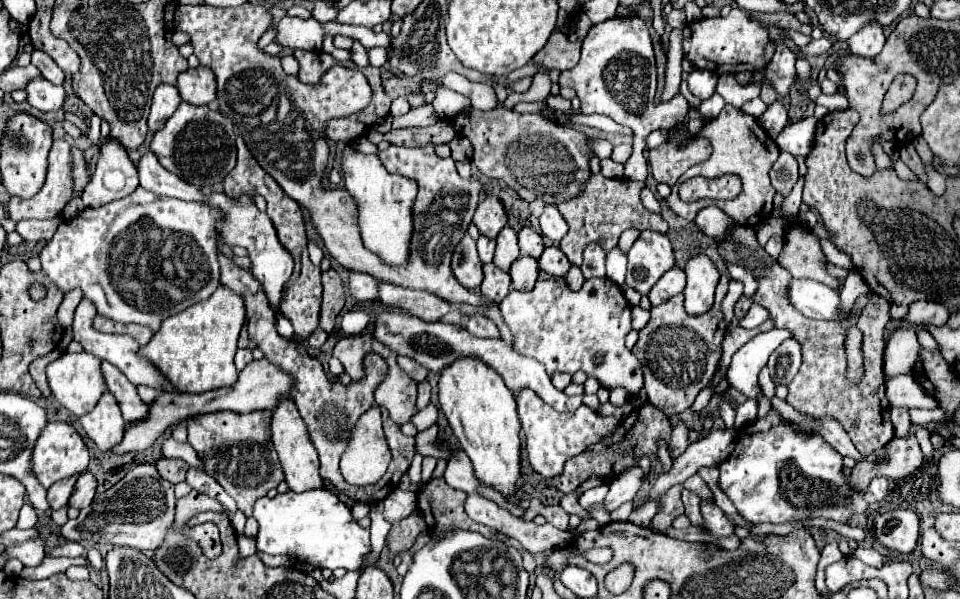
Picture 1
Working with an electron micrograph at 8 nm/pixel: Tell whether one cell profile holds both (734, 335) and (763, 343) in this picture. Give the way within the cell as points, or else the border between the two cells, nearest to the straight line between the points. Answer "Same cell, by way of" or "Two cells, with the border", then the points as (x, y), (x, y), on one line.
Two cells, with the border (726, 376), (730, 362), (732, 362), (732, 356), (754, 336), (769, 332), (775, 327)

